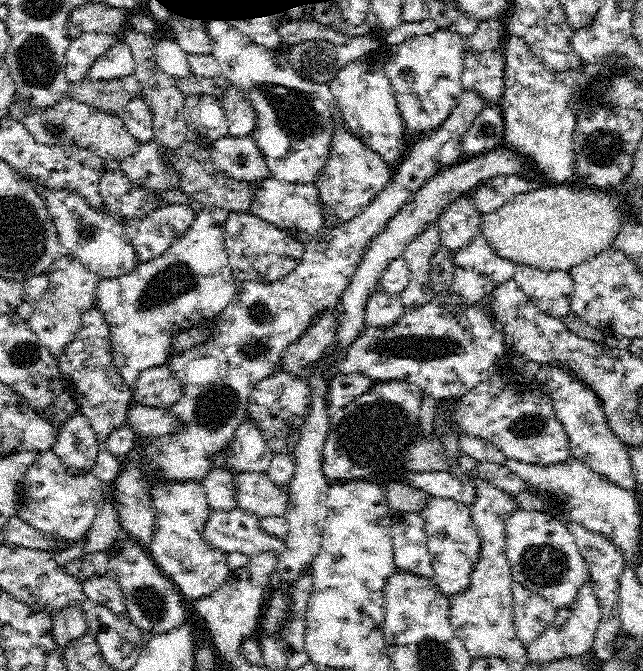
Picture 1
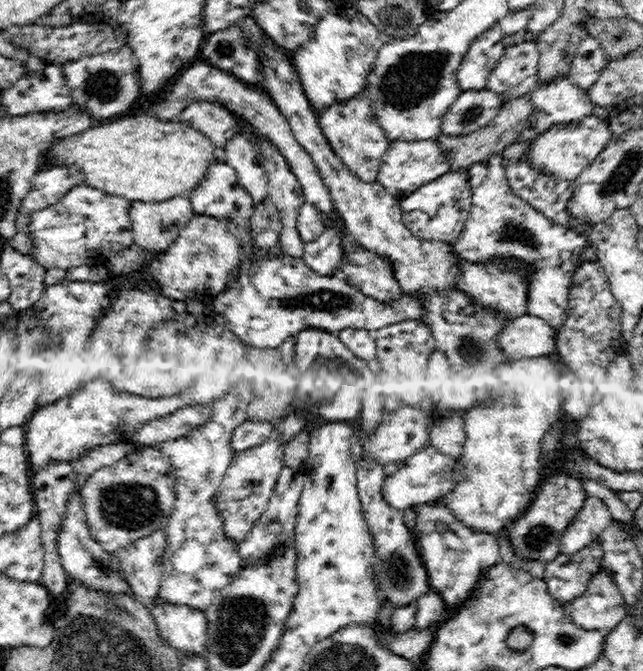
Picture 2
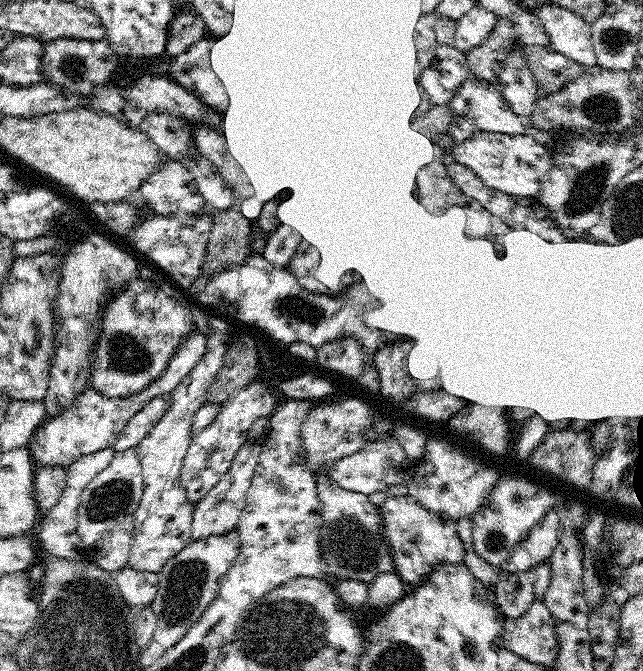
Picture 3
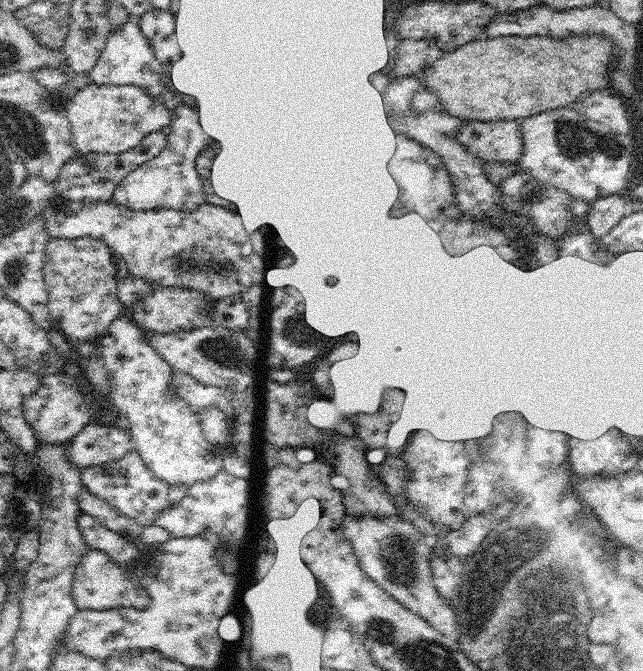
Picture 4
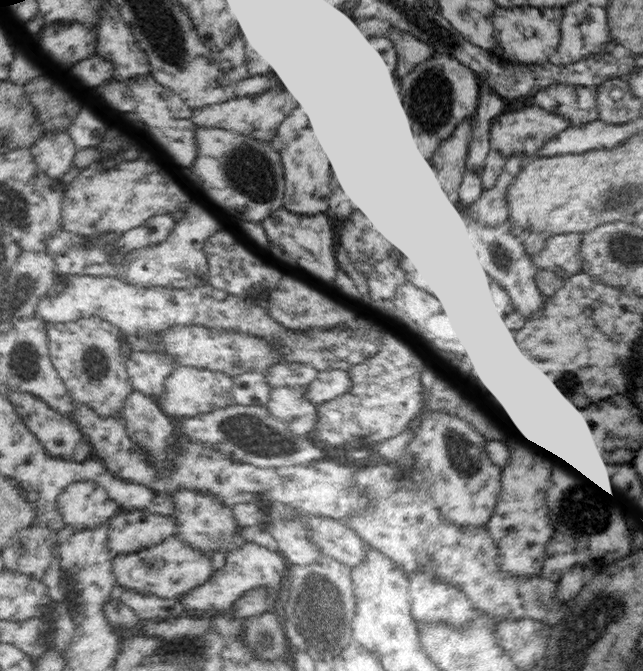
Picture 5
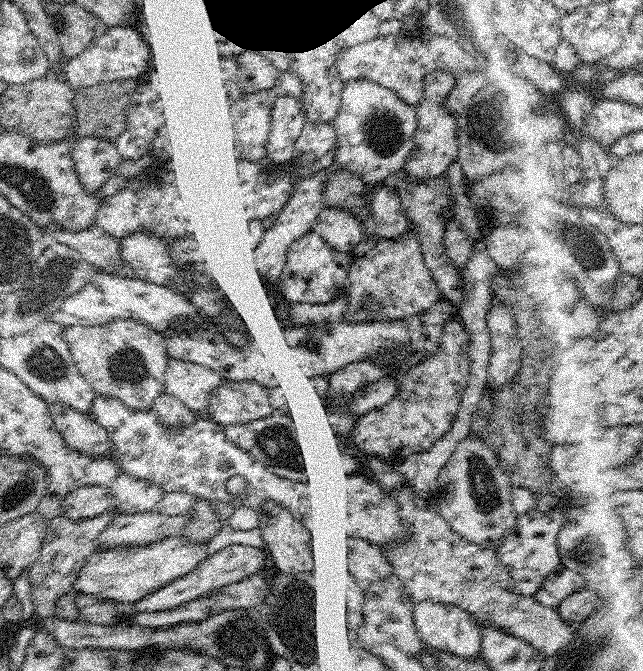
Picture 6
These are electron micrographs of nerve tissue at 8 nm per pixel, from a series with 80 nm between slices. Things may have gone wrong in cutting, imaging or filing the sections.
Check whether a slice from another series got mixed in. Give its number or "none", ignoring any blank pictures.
none

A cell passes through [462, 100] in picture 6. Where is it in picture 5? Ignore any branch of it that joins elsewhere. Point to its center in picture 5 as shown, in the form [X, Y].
[410, 50]

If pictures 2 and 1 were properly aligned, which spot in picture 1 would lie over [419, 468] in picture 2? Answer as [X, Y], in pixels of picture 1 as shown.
[252, 527]

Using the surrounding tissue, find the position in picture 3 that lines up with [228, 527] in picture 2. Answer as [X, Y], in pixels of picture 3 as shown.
[183, 498]

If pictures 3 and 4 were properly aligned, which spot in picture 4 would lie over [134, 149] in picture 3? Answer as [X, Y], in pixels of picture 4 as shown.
[442, 74]

